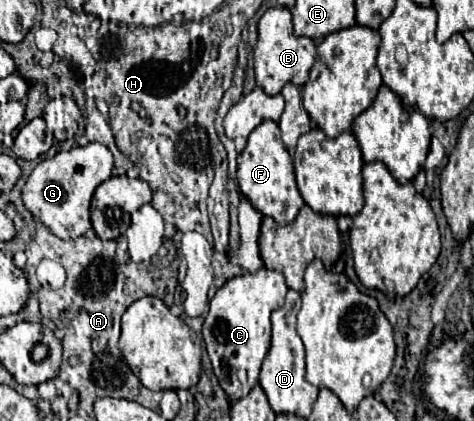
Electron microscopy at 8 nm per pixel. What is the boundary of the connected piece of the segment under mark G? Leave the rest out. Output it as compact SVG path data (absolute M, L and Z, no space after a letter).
M87 143L71 151L59 151L51 159L43 159L29 175L23 187L23 203L45 227L59 239L77 239L91 229L89 205L95 189L111 177L113 155L101 143Z

